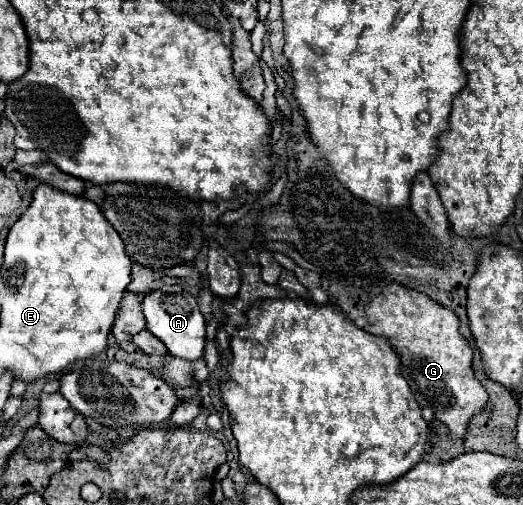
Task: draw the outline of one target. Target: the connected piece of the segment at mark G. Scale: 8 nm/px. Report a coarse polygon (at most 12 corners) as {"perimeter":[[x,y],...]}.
{"perimeter":[[389,284],[363,330],[401,356],[419,406],[465,438],[487,404],[457,316]]}

